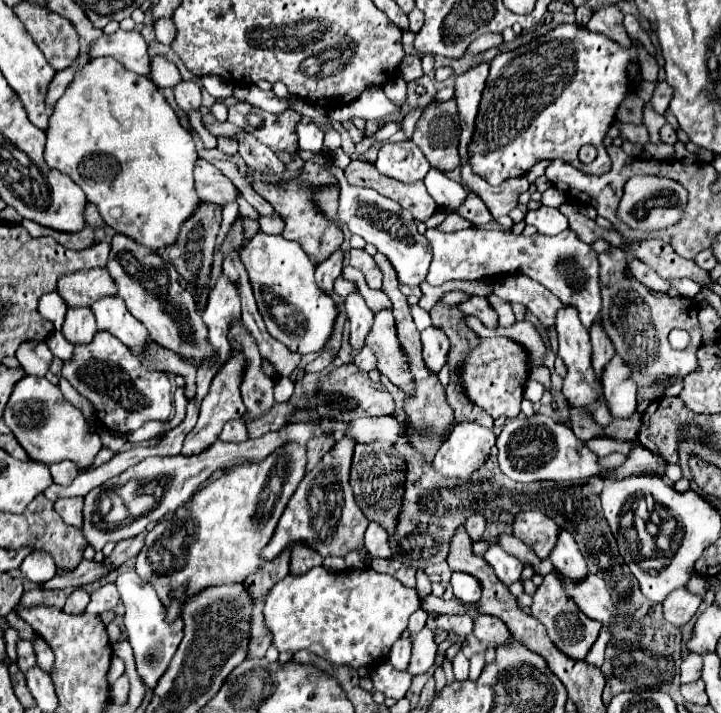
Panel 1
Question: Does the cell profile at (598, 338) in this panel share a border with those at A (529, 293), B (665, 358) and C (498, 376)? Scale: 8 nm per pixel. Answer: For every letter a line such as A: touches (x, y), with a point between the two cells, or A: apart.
A: apart
B: touches (607, 337)
C: apart

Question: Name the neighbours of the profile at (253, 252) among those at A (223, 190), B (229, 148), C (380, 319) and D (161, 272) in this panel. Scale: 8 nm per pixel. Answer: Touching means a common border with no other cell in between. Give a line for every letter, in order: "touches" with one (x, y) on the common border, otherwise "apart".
A: apart
B: apart
C: apart
D: apart

